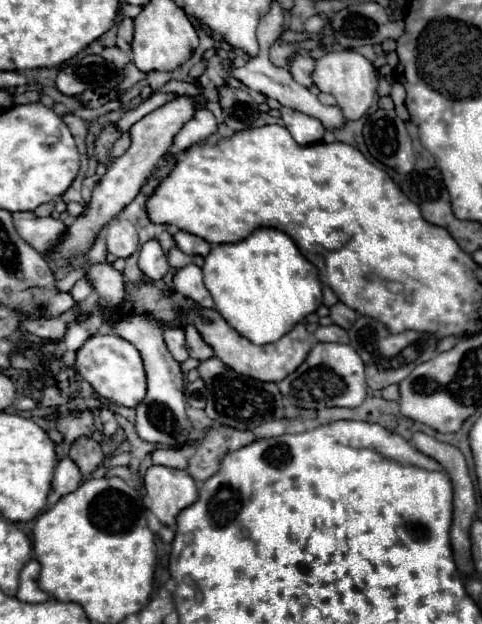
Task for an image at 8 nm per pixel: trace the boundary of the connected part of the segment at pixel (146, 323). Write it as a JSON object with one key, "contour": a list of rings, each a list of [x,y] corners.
{"contour":[[[127,314],[117,324],[113,324],[113,334],[131,342],[139,350],[143,364],[145,364],[147,394],[145,394],[143,402],[137,406],[137,420],[135,420],[135,428],[137,428],[139,438],[145,440],[145,442],[163,444],[163,446],[169,446],[169,448],[189,446],[191,422],[185,414],[183,374],[179,370],[179,362],[175,362],[175,358],[171,356],[171,352],[165,346],[163,330],[157,326],[155,320],[151,320],[147,316]]]}

